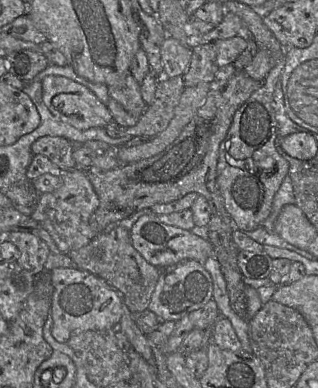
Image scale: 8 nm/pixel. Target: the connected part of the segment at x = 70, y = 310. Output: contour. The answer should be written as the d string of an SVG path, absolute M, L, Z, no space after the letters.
M58 267L51 271L51 281L52 335L58 342L67 343L72 335L83 331L117 329L123 315L123 300L104 279L79 268Z

